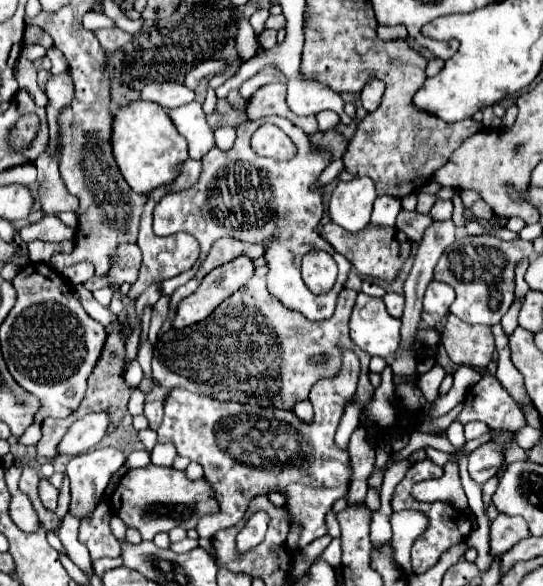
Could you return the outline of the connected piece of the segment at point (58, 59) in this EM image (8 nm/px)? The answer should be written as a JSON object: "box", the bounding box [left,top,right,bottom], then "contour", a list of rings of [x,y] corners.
{"box":[46,46,68,75],"contour":[[[54,46],[51,47],[46,52],[46,54],[52,63],[51,74],[58,75],[61,73],[61,71],[68,70],[68,63],[64,57],[64,55],[56,47],[54,47]]]}

